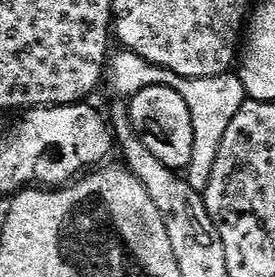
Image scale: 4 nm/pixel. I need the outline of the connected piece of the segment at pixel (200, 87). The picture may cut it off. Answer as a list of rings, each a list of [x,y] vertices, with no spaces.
[[[120,48],[111,55],[106,66],[107,81],[112,81],[112,90],[121,99],[131,99],[133,94],[142,92],[142,88],[165,86],[174,88],[182,100],[186,100],[186,108],[190,108],[190,120],[194,124],[194,156],[190,156],[190,164],[186,177],[190,188],[203,192],[210,184],[210,172],[214,172],[214,160],[218,160],[218,148],[222,148],[222,136],[226,136],[226,128],[230,128],[230,120],[238,116],[242,104],[246,101],[244,85],[239,73],[229,72],[222,76],[209,78],[183,78],[161,66],[142,60],[134,52]]]

